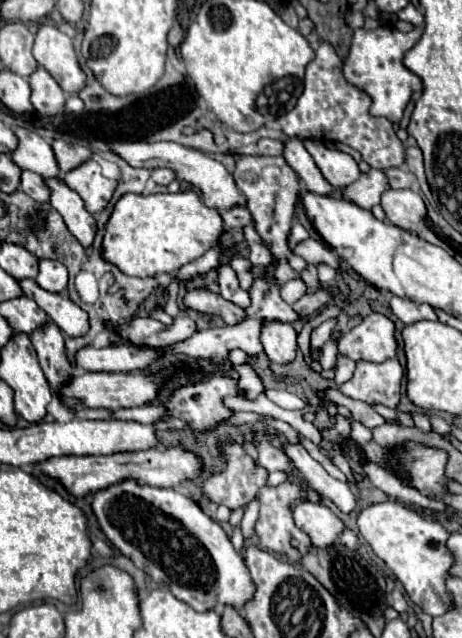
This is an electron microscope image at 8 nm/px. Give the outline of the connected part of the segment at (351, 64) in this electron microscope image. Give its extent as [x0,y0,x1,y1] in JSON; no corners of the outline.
[343,26,423,124]

